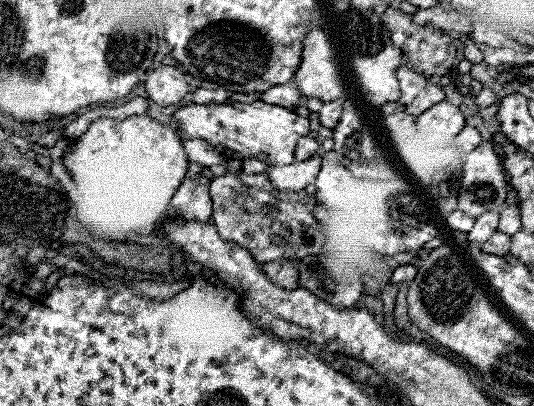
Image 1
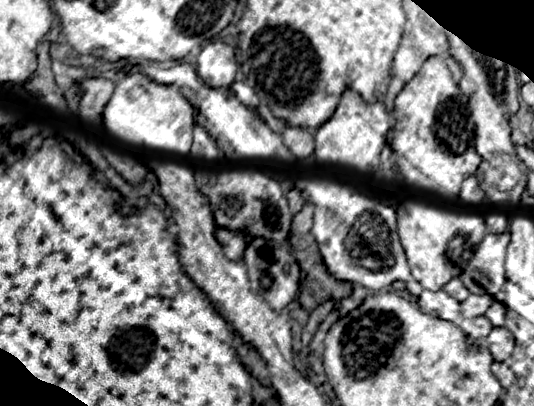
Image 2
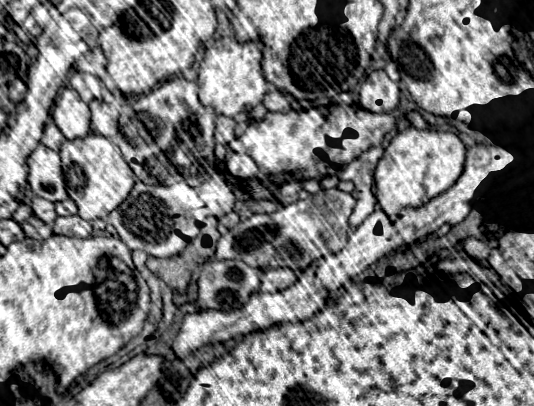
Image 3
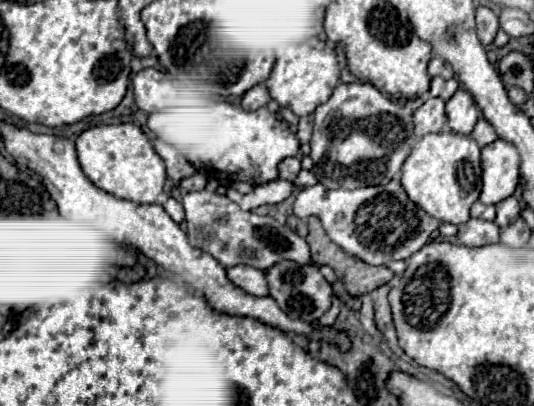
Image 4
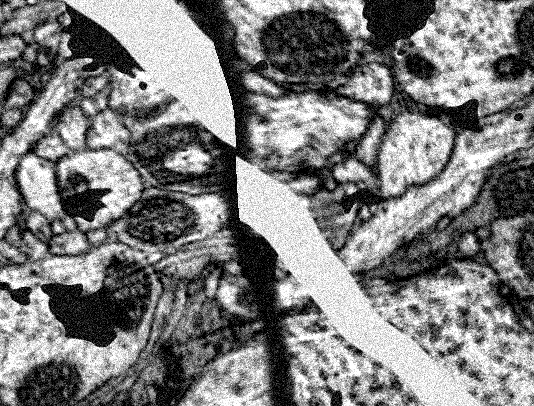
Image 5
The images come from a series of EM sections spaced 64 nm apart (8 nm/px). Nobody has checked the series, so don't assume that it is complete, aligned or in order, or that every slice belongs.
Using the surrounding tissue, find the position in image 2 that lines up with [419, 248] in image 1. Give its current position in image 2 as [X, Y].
[363, 286]

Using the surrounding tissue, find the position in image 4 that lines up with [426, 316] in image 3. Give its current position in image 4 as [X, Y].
[105, 317]

